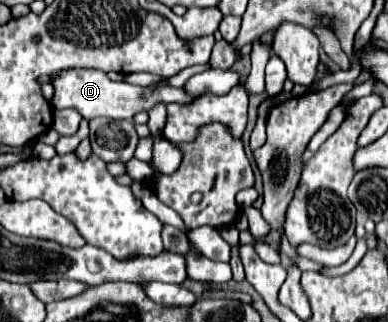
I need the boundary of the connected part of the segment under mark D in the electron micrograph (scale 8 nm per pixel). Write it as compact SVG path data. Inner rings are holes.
M70 69L52 75L52 85L56 89L56 95L52 99L52 105L56 111L74 107L84 119L94 119L94 117L108 117L108 119L132 119L140 111L150 111L154 105L186 105L192 103L194 97L186 93L182 87L170 87L170 85L160 85L160 87L140 87L132 83L116 83L106 77L104 71L92 71L92 69Z

